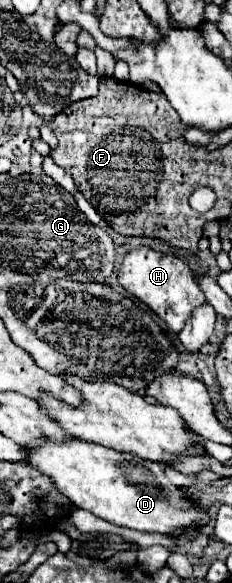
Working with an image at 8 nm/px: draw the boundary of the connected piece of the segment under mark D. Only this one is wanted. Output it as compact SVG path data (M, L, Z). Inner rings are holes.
M42 437L34 447L26 449L26 463L50 477L54 487L74 501L76 507L82 507L114 525L176 535L182 527L200 527L208 521L208 511L198 513L198 509L194 509L186 499L178 499L178 487L166 481L160 463L140 459L134 453L116 451L82 439L52 441Z

